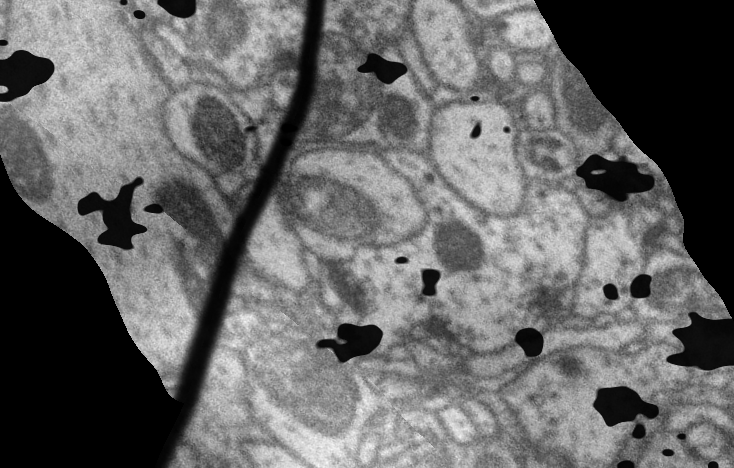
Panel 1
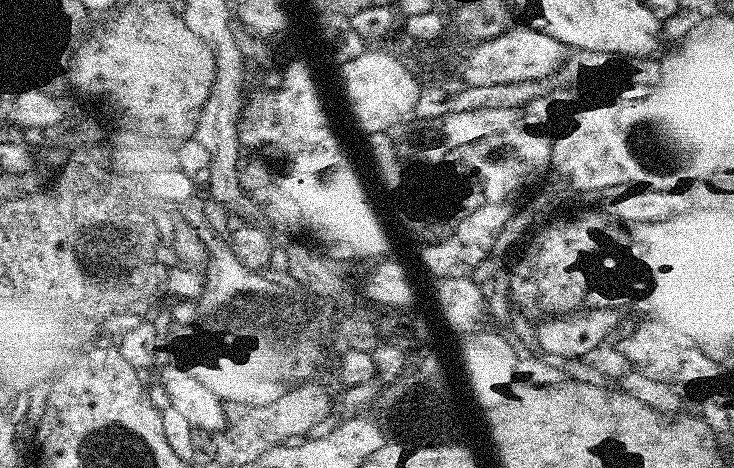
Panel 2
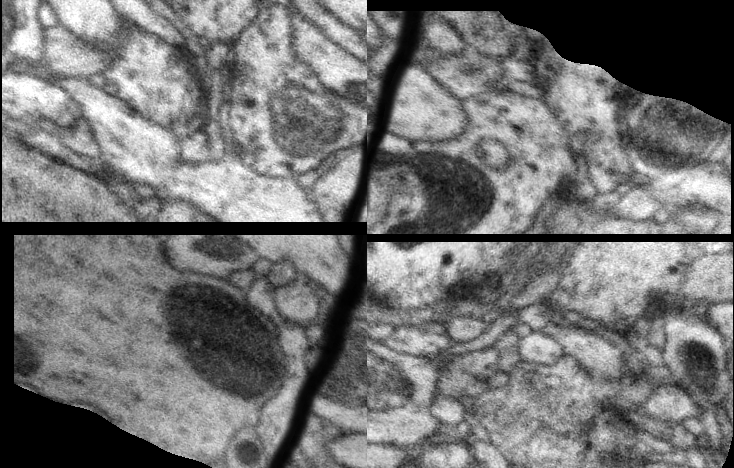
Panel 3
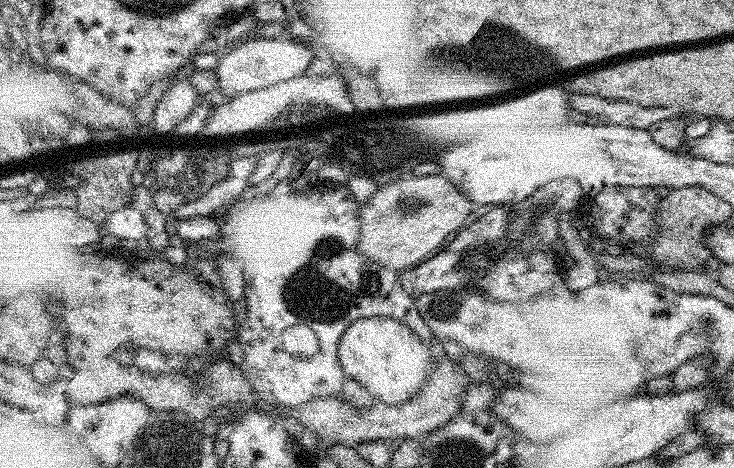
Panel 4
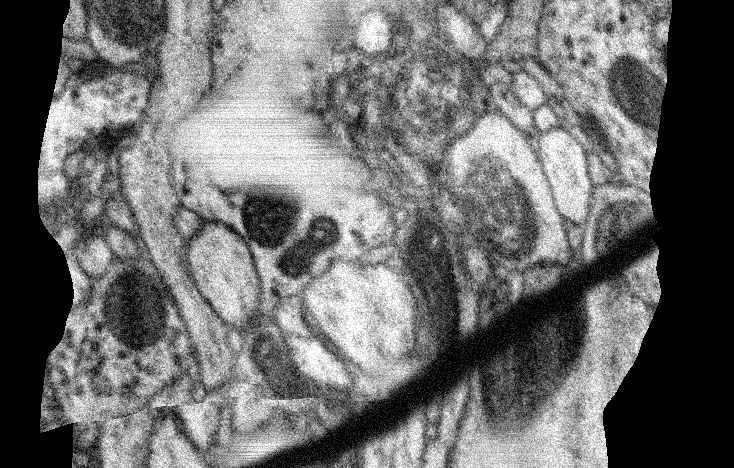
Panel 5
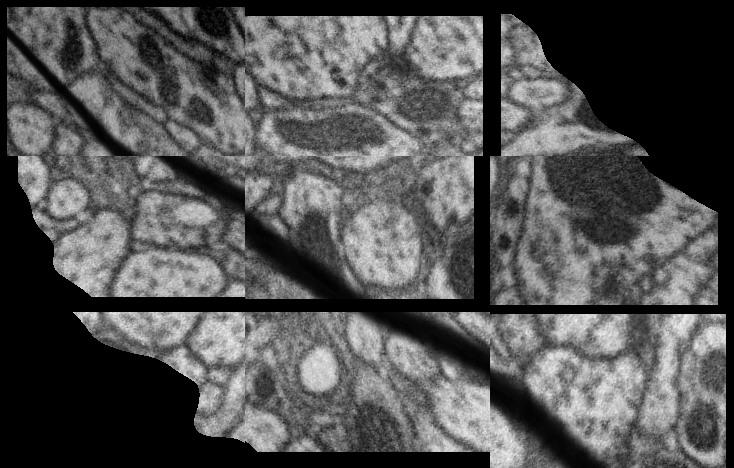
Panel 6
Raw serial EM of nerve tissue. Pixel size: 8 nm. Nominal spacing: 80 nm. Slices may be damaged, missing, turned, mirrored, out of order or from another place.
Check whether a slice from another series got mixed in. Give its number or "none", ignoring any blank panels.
6

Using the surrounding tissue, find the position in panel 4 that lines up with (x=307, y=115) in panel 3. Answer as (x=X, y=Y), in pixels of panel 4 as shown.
(x=470, y=267)

